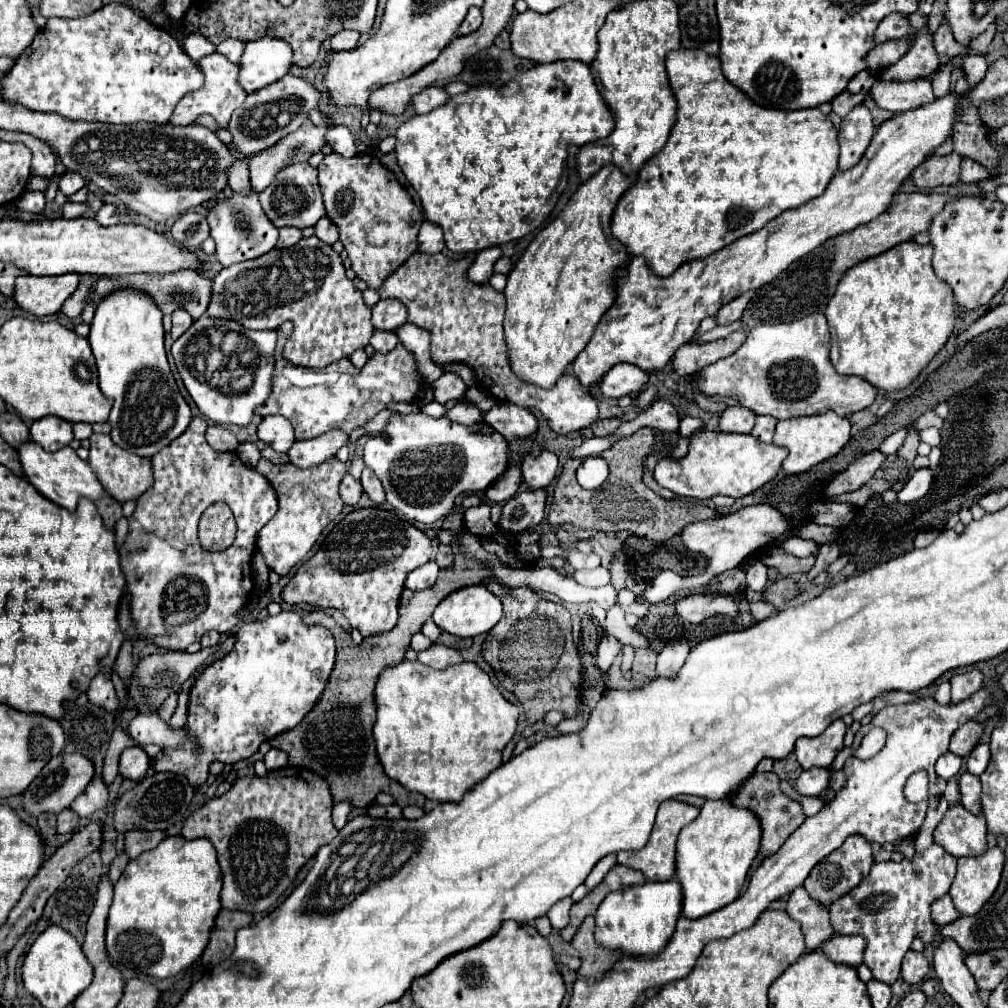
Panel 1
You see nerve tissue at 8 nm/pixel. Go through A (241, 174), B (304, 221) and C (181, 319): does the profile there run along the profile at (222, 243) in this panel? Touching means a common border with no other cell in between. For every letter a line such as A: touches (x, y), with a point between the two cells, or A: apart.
A: touches (242, 193)
B: touches (265, 212)
C: apart

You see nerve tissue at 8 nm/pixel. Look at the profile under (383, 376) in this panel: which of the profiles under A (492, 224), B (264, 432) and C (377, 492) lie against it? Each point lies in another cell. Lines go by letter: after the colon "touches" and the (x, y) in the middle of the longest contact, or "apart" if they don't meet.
A: apart
B: touches (287, 419)
C: apart

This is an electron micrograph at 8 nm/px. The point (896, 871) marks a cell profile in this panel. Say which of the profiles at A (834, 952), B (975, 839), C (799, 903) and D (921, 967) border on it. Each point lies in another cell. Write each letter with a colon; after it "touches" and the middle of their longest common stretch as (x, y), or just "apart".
A: touches (858, 936)
B: touches (945, 850)
C: touches (830, 919)
D: touches (902, 961)

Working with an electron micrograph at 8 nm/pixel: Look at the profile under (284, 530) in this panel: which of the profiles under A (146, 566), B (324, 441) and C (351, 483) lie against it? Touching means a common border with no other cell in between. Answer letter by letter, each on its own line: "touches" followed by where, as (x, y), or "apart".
A: touches (277, 502)
B: touches (312, 465)
C: touches (338, 489)

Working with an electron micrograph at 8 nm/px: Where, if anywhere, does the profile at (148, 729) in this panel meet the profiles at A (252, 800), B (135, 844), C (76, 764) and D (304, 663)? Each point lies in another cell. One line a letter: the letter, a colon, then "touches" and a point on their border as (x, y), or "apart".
A: apart
B: apart
C: apart
D: touches (178, 743)

